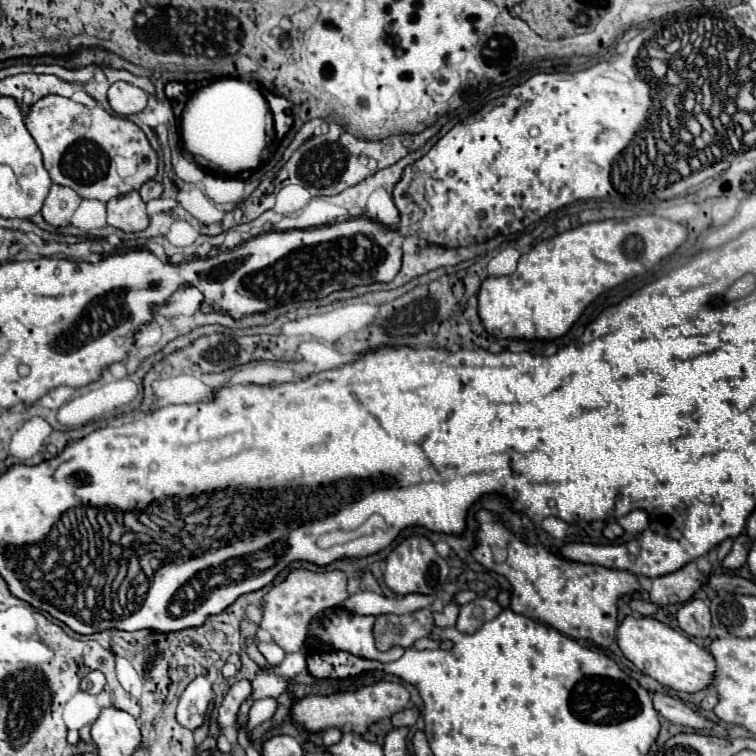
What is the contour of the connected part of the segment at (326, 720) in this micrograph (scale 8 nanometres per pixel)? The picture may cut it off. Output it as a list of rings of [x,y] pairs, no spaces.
[[[377,682],[365,688],[359,688],[357,692],[343,692],[333,696],[307,696],[293,704],[293,720],[303,724],[305,728],[313,728],[315,732],[331,728],[331,726],[343,726],[351,724],[355,734],[363,734],[367,726],[371,726],[377,720],[391,718],[395,712],[403,710],[409,702],[409,692],[405,686],[397,682]]]

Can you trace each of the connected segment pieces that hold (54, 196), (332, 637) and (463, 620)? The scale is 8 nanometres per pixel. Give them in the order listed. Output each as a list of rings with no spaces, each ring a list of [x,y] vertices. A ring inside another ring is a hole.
[[[53,184],[49,190],[49,196],[45,198],[41,214],[53,226],[67,226],[79,202],[81,202],[81,196],[75,190]]]
[[[335,606],[335,608],[325,608],[321,612],[315,614],[315,618],[309,622],[307,626],[307,648],[311,652],[327,652],[327,650],[343,650],[361,658],[369,658],[369,660],[379,660],[379,662],[393,662],[397,658],[403,656],[405,648],[401,646],[393,646],[387,652],[379,652],[375,648],[375,640],[373,640],[373,624],[375,624],[375,616],[361,616],[361,614],[351,614],[349,610]]]
[[[479,596],[473,602],[459,608],[459,618],[457,618],[455,628],[463,634],[473,634],[477,628],[481,628],[481,624],[493,620],[500,612],[501,608],[496,600]]]

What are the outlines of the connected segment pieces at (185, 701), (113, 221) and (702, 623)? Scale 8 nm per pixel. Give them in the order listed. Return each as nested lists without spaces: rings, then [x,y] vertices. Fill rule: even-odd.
[[[197,676],[179,698],[177,722],[189,730],[199,728],[203,724],[211,698],[213,698],[211,682],[207,680],[207,676]]]
[[[129,192],[125,196],[111,198],[107,202],[107,224],[123,232],[139,232],[149,226],[149,216],[145,212],[145,202],[139,192]]]
[[[691,598],[687,602],[683,602],[675,614],[677,624],[681,630],[685,630],[689,636],[699,636],[699,638],[707,638],[709,630],[711,630],[711,614],[709,614],[709,606],[699,600],[699,598]]]

